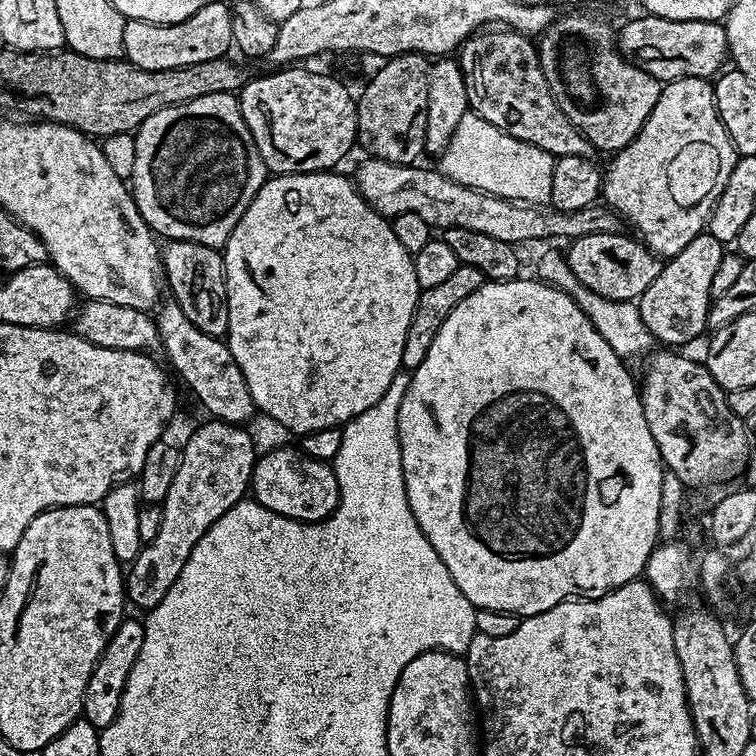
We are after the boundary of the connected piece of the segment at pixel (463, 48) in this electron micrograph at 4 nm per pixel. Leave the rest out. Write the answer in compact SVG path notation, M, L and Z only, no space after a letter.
M489 26L468 37L458 49L458 61L465 76L469 109L490 126L546 150L553 158L592 156L592 143L562 114L546 82L537 45L521 32L503 26Z

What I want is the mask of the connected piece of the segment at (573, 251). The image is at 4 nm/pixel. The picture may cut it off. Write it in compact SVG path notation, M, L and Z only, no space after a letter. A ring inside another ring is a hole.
M619 231L614 234L586 234L571 241L567 247L566 257L570 270L574 272L574 277L578 278L578 282L582 286L588 287L595 294L602 295L603 298L639 301L646 286L650 286L650 282L654 282L654 278L658 278L662 267L661 257L655 256L645 246L643 240L632 234L623 236Z

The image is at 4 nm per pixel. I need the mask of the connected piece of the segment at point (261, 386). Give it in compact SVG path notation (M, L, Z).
M339 171L326 172L289 172L276 174L265 180L258 190L254 202L246 206L246 214L238 218L238 226L224 243L224 265L228 279L228 335L226 343L234 362L246 378L252 400L261 413L265 412L272 420L277 420L284 428L303 434L322 430L323 428L340 428L348 423L362 410L370 410L386 386L394 382L394 374L401 371L402 346L406 346L406 330L410 330L410 318L414 318L414 306L420 297L418 278L414 275L413 253L408 252L398 242L389 217L375 212L364 201L364 195L351 179L339 176Z

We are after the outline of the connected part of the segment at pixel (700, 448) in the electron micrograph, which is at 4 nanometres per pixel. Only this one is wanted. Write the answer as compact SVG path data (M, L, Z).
M660 350L664 352L653 351L651 355L647 357L648 365L644 368L644 381L639 381L638 387L640 389L640 401L644 407L644 413L646 414L646 426L650 426L650 434L654 434L654 442L658 446L660 451L660 459L667 471L673 472L686 486L692 486L692 484L720 484L723 480L728 480L731 476L736 476L745 471L748 462L748 453L750 451L750 445L748 445L748 439L750 439L750 433L746 427L745 421L741 417L736 416L728 405L728 397L724 389L718 386L718 382L714 382L714 378L710 374L707 363L701 362L700 364L696 360L691 360L688 356L679 356L679 351L676 350Z

